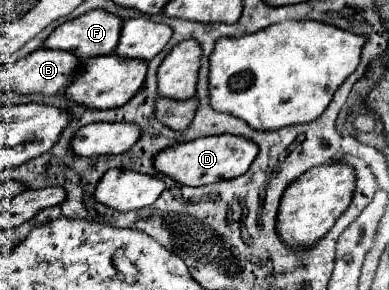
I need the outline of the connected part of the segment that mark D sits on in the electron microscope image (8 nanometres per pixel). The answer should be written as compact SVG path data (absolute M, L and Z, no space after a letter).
M222 134L222 136L196 138L192 142L168 146L160 150L158 156L152 158L152 162L154 162L156 172L170 176L182 186L204 186L204 184L212 184L218 180L230 180L230 178L242 176L250 168L256 154L258 154L258 146L252 140Z

